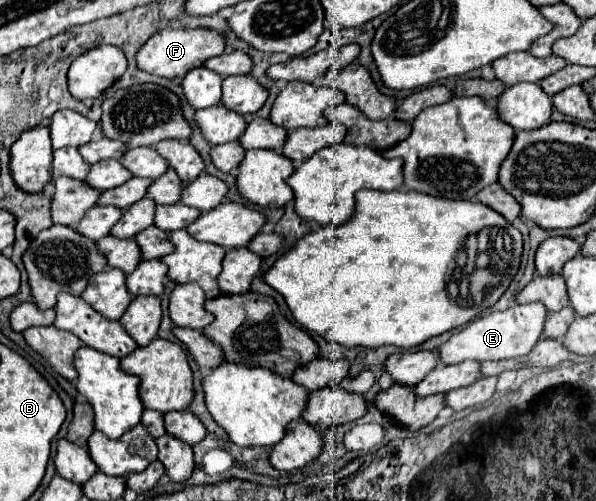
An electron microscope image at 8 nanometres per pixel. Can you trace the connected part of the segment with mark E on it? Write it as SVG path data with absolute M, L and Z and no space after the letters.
M541 302L531 304L513 304L503 312L491 312L487 316L471 320L459 332L455 332L441 348L439 356L443 364L457 364L463 360L505 360L505 358L519 358L539 342L543 328L545 328L547 308Z

